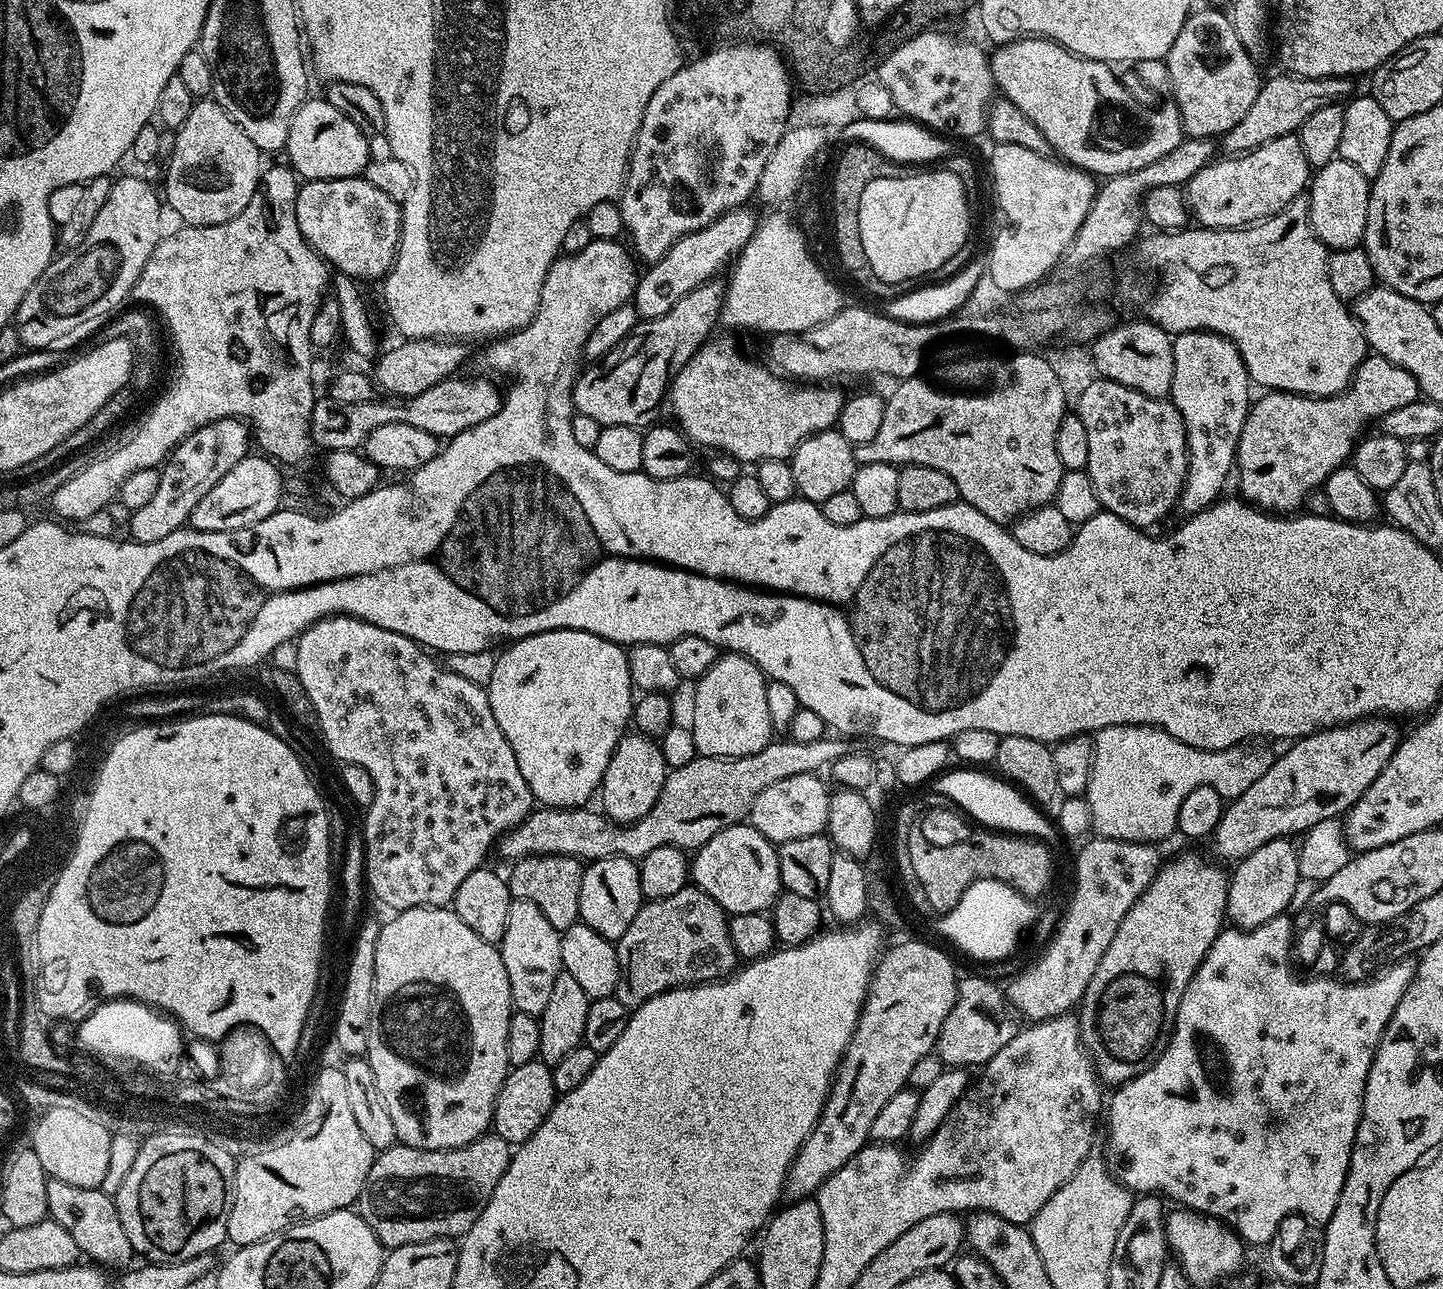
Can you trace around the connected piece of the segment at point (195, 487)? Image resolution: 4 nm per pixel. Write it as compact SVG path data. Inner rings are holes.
M222 418L194 430L176 448L168 453L168 459L160 468L158 490L146 506L131 513L128 528L131 539L137 544L162 542L166 534L174 534L189 523L191 514L202 498L209 494L230 470L250 454L250 428L243 420Z

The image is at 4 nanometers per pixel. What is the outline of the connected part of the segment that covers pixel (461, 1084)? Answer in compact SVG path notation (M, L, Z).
M451 907L405 908L397 911L393 916L396 917L394 917L389 924L387 924L387 922L381 923L378 942L374 950L374 994L372 995L372 1017L370 1018L370 1042L368 1043L366 1059L370 1070L374 1070L374 1082L378 1086L378 1094L382 1094L382 1102L386 1102L386 1110L390 1110L390 1119L394 1122L396 1139L399 1143L410 1146L411 1148L421 1148L422 1150L450 1150L451 1148L461 1148L470 1142L474 1142L478 1137L485 1135L485 1133L489 1131L496 1099L502 1090L502 1082L508 1077L510 1071L510 1065L506 1058L506 1034L510 1031L510 1018L514 1011L512 1007L512 995L510 994L510 978L506 978L506 966L500 957L499 947L490 942L486 942L482 938L478 938L478 934L474 934L474 930L470 930L470 926L466 926L466 922L462 922L462 918L458 918L458 914Z

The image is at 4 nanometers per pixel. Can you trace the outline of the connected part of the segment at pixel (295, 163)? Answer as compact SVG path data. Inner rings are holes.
M309 98L290 122L287 163L297 177L304 180L337 180L363 173L370 159L369 137L341 110L335 109L328 99Z

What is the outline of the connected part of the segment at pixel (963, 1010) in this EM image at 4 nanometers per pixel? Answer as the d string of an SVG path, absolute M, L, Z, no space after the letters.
M968 976L959 981L956 986L956 1001L946 1014L946 1022L942 1022L942 1030L936 1039L935 1051L948 1066L975 1069L974 1066L987 1064L1010 1038L1016 1035L1018 1024L1012 1021L1013 1009L1003 987L991 984L984 976Z

